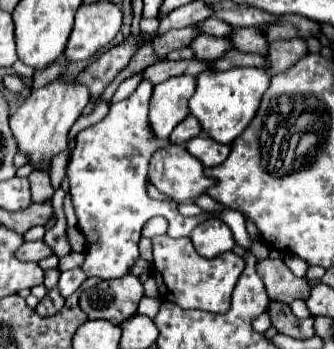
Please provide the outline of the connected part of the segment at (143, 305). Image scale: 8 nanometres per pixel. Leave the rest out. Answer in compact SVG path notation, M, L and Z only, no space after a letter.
M144 296L142 300L140 300L140 308L138 308L138 312L140 314L144 314L144 316L148 316L148 318L154 318L156 314L158 314L158 310L160 310L160 298L148 298L148 296Z

